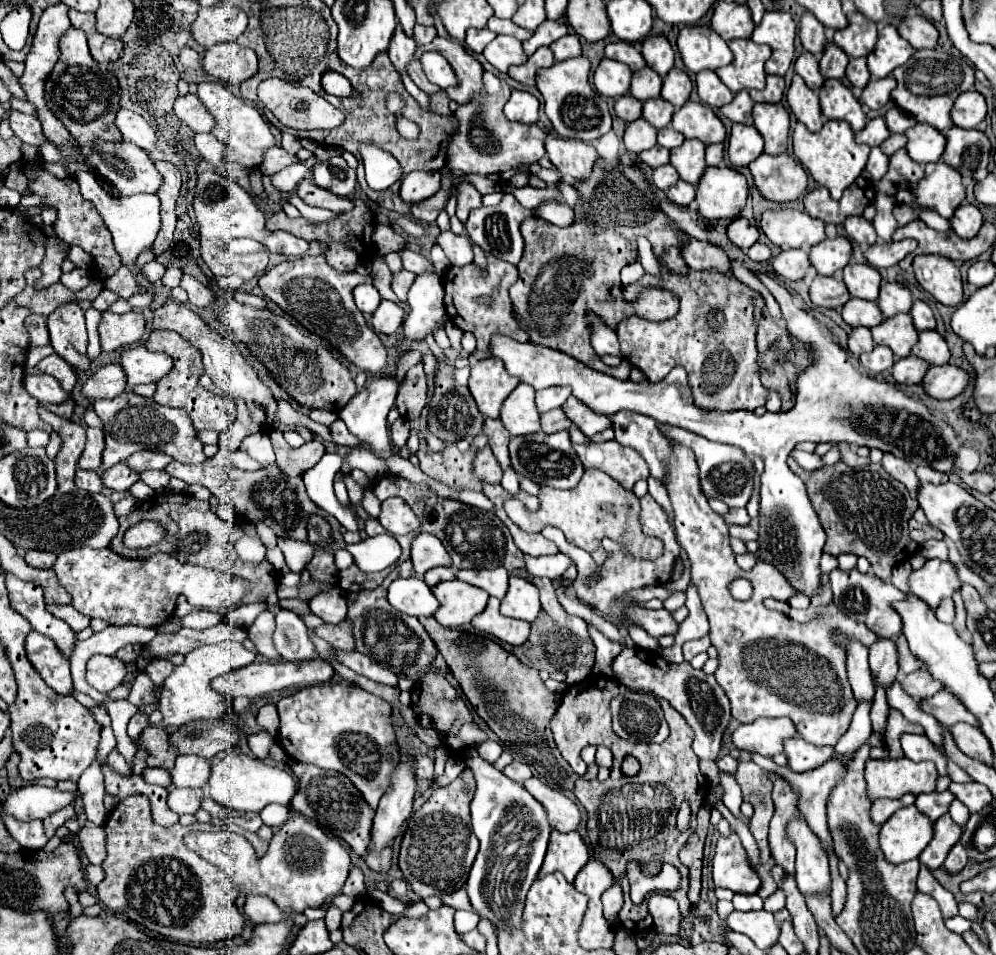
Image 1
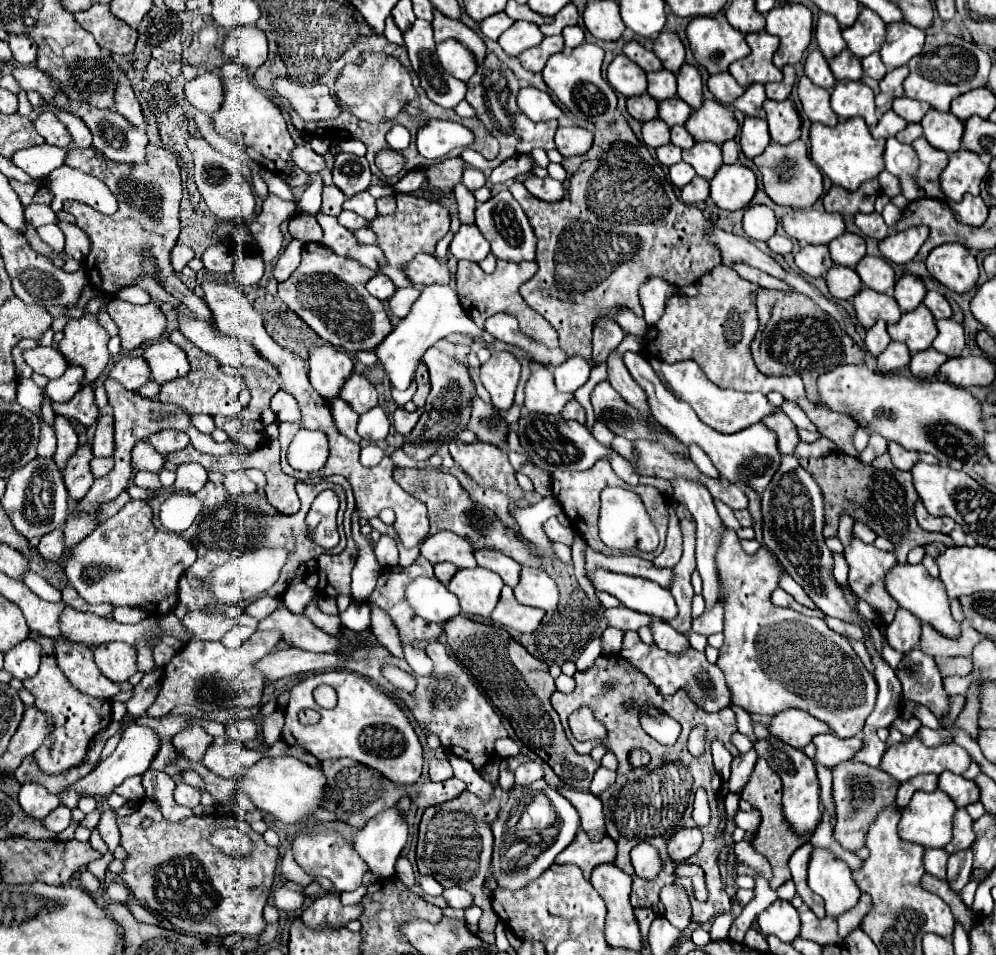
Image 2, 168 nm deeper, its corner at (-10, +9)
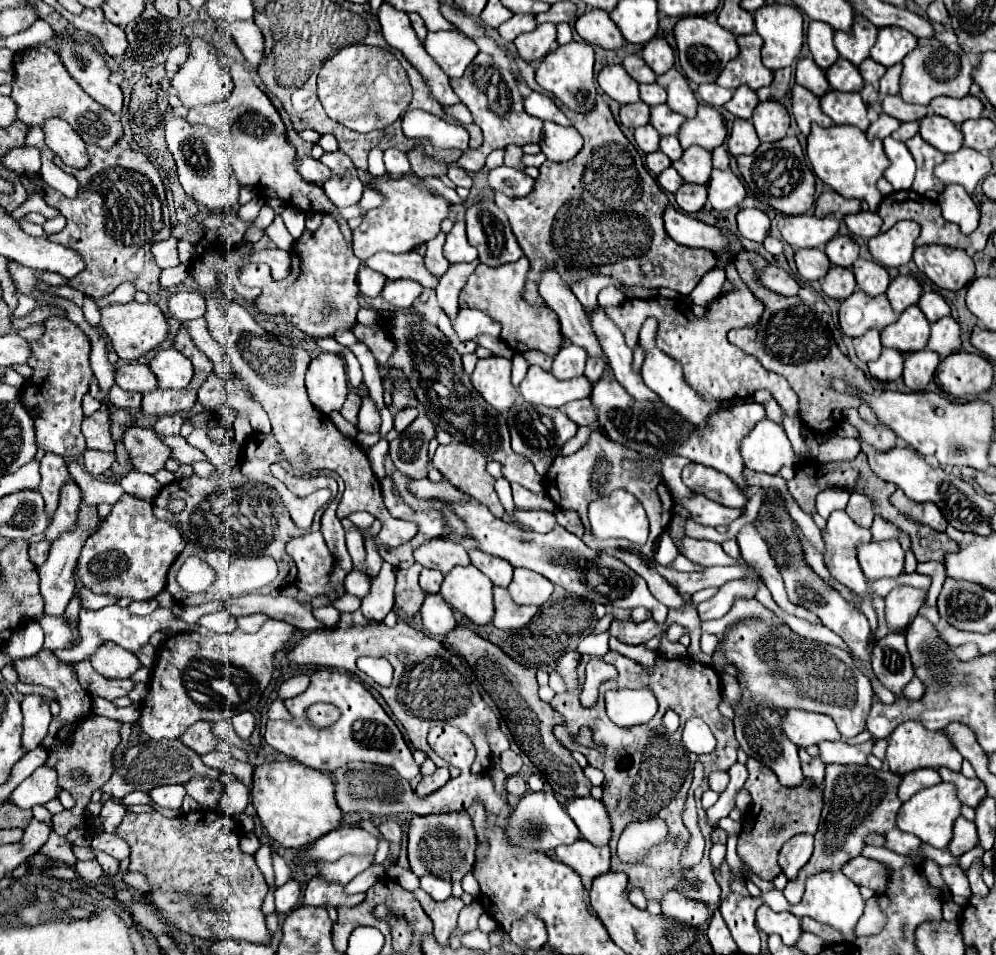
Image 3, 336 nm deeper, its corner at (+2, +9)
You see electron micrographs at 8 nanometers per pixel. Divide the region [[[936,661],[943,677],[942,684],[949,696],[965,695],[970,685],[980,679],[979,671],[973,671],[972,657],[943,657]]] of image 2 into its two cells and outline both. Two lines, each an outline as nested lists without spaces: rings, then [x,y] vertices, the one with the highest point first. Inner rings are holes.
[[[943,657],[937,658],[936,661],[943,678],[947,676],[965,677],[973,671],[972,657]]]
[[[972,671],[971,674],[965,677],[947,676],[947,678],[942,679],[942,684],[949,696],[965,695],[970,685],[973,682],[977,682],[978,679],[980,679],[979,671]]]

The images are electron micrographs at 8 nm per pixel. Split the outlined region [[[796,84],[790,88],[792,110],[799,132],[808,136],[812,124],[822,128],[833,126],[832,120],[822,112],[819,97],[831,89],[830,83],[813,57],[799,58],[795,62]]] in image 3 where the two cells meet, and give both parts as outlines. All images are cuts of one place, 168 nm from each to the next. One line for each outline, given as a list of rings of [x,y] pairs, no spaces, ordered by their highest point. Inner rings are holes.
[[[813,57],[799,58],[795,62],[796,67],[796,84],[808,88],[814,95],[822,97],[831,89],[830,83]]]
[[[798,84],[790,88],[790,93],[791,114],[796,120],[799,132],[804,134],[803,136],[809,135],[813,123],[822,128],[833,126],[832,120],[822,112],[819,96]]]

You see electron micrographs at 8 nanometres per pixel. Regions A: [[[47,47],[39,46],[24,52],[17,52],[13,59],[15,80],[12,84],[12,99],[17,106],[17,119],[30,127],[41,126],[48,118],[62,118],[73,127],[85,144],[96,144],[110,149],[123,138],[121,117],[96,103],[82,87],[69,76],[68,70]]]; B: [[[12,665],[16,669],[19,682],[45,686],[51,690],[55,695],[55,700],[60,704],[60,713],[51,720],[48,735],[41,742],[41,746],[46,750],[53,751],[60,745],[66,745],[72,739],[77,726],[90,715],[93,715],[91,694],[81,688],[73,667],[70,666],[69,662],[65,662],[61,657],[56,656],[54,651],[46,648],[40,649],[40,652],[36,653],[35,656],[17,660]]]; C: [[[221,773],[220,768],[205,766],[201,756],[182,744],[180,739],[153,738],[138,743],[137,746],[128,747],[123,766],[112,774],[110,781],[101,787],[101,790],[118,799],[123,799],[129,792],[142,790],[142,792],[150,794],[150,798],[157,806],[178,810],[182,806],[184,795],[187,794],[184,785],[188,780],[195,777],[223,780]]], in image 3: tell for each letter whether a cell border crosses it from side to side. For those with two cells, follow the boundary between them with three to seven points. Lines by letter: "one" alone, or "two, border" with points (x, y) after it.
A: one
B: one
C: two, border (183, 785), (181, 783), (158, 785), (148, 792)

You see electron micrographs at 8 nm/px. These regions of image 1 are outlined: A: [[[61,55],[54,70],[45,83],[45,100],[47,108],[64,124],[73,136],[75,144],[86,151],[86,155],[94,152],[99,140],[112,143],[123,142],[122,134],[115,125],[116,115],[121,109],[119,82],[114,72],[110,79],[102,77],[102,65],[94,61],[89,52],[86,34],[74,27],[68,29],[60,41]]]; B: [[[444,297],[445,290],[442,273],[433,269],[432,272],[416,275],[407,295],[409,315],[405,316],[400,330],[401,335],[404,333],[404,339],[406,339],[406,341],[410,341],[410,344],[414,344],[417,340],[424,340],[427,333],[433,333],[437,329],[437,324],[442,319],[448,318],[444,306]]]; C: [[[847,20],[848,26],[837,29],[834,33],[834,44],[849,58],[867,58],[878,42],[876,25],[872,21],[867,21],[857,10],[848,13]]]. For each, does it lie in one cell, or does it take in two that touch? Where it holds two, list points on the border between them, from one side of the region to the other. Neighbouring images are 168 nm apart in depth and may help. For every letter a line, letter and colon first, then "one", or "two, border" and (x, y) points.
A: one
B: one
C: one

